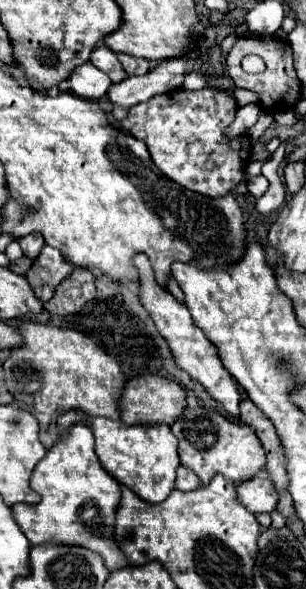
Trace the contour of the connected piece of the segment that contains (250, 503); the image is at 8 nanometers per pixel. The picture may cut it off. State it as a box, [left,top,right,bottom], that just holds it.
[236,474,278,514]

